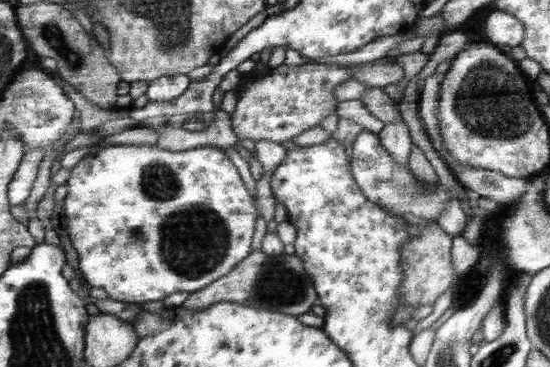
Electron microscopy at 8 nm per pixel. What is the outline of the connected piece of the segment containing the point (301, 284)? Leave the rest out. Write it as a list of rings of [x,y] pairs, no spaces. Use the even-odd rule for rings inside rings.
[[[253,251],[230,274],[211,282],[209,286],[196,291],[182,303],[183,308],[201,311],[217,302],[247,304],[251,307],[267,309],[267,311],[283,312],[298,316],[308,313],[313,305],[318,304],[318,297],[311,278],[305,272],[303,262],[297,256],[286,253],[269,258],[263,251]]]

